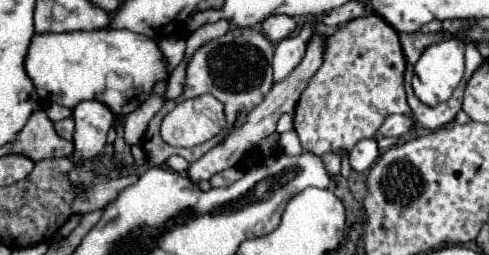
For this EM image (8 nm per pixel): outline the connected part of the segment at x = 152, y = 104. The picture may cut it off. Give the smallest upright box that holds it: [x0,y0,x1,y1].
[123,83,167,145]

